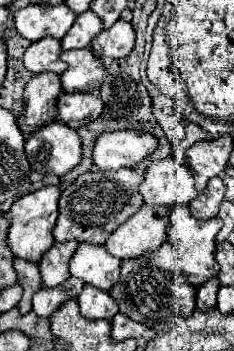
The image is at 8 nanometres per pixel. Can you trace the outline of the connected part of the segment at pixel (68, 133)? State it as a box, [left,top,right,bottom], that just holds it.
[24,122,82,176]

